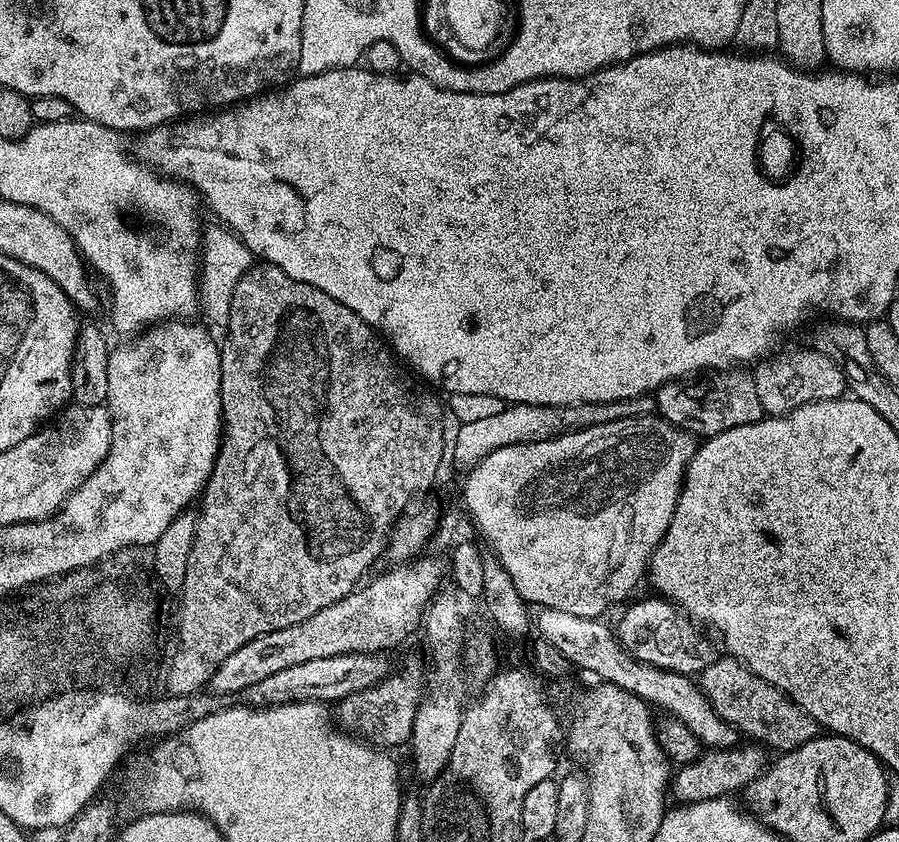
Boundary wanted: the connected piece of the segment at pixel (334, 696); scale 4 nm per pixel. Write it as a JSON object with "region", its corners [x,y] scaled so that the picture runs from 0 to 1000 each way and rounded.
{"region":[[[390,774],[367,781],[349,781],[349,786],[340,786],[336,791],[323,791],[318,796],[309,796],[300,805],[291,805],[283,815],[269,823],[270,830],[280,838],[301,838],[319,836],[326,831],[350,831],[353,834],[377,834],[390,822],[400,822],[405,817],[415,817],[423,811],[433,797],[426,778],[412,774]]]}

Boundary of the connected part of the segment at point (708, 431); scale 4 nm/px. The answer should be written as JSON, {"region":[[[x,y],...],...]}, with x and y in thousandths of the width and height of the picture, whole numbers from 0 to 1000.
{"region":[[[796,439],[782,449],[747,451],[744,456],[739,456],[730,462],[727,474],[730,474],[729,488],[733,493],[745,500],[750,506],[758,508],[759,512],[766,513],[768,517],[775,520],[798,518],[808,511],[816,511],[816,506],[838,504],[851,498],[852,494],[848,487],[848,477],[843,477],[838,443],[832,439]]]}

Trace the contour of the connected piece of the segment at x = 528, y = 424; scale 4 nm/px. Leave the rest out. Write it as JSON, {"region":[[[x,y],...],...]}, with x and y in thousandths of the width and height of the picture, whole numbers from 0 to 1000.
{"region":[[[565,480],[564,485],[542,498],[512,504],[507,510],[507,519],[501,523],[501,551],[512,563],[524,561],[536,544],[549,539],[549,534],[558,534],[558,530],[588,527],[600,523],[614,523],[631,513],[641,513],[644,508],[655,508],[674,498],[674,485],[670,480],[638,480],[635,485],[625,482],[598,482],[597,480]]]}

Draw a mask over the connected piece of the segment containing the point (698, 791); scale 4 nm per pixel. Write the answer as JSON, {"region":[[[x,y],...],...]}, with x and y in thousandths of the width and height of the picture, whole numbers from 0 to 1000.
{"region":[[[823,881],[818,888],[788,888],[780,892],[778,901],[771,903],[766,907],[758,907],[751,913],[745,926],[745,945],[753,956],[771,955],[772,952],[785,952],[786,950],[800,950],[809,947],[810,941],[826,938],[834,929],[839,929],[852,911],[851,890],[840,881]]]}

